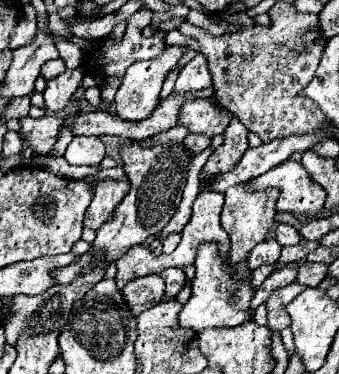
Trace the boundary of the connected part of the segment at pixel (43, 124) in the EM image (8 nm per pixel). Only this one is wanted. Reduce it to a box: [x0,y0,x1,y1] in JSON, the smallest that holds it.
[18,116,62,154]

